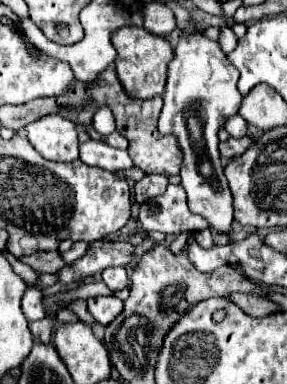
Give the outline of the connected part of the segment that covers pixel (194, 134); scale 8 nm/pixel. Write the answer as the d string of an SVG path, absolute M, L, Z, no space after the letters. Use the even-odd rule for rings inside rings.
M199 31L179 41L175 57L169 63L163 101L165 105L159 117L159 133L175 135L179 149L183 151L181 185L185 187L189 209L191 213L201 215L217 231L227 233L233 221L233 205L223 167L219 163L217 135L225 127L227 119L237 115L243 97L237 91L237 69L229 65L217 41L205 39Z

